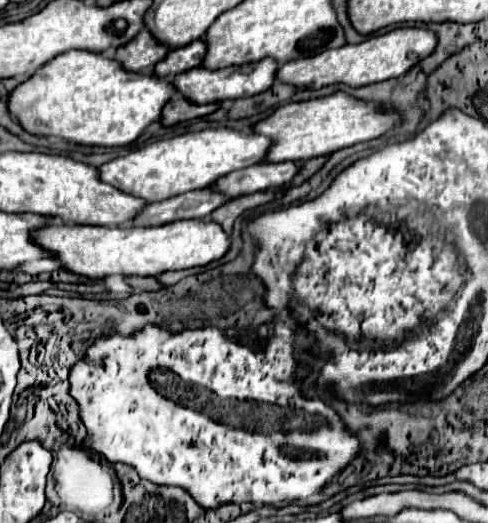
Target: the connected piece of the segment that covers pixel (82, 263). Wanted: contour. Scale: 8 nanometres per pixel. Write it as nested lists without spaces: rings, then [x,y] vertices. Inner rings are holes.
[[[173,221],[159,227],[97,227],[97,225],[65,225],[65,223],[51,223],[37,231],[37,243],[45,247],[45,251],[53,251],[57,263],[67,269],[69,273],[83,275],[89,279],[99,279],[103,275],[141,275],[153,277],[163,271],[171,269],[189,269],[189,267],[203,267],[211,261],[221,259],[229,249],[229,233],[225,233],[213,221]]]

